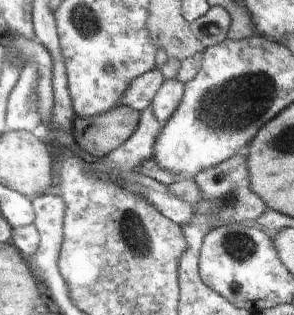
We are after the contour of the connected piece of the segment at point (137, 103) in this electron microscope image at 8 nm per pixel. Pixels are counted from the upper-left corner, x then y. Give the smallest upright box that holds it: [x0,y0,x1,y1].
[120,68,165,112]

